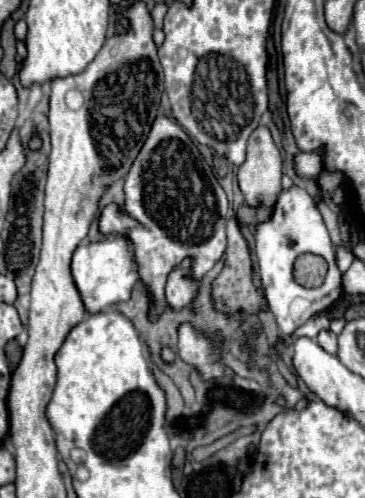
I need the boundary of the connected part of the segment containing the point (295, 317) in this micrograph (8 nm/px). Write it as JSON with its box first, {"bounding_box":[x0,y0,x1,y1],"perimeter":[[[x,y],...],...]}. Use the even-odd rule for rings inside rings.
{"bounding_box":[255,186,343,346],"perimeter":[[[293,186],[291,190],[283,190],[279,194],[271,220],[263,222],[255,228],[255,256],[259,262],[259,274],[261,274],[265,294],[267,294],[269,310],[277,318],[283,342],[287,346],[293,346],[295,330],[299,326],[303,326],[311,316],[325,312],[343,292],[341,290],[341,272],[335,264],[335,254],[333,254],[333,244],[331,244],[329,232],[325,228],[325,222],[313,202],[313,198],[303,188]],[[303,252],[311,252],[311,254],[323,256],[327,260],[329,270],[327,270],[325,286],[307,290],[293,280],[293,260]]]}

